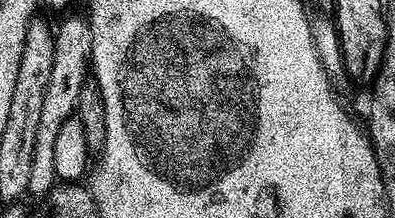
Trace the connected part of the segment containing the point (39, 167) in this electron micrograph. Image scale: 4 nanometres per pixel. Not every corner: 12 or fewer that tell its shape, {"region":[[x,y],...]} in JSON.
{"region":[[91,23],[54,27],[53,73],[33,140],[27,194],[57,184],[53,143],[79,105]]}

